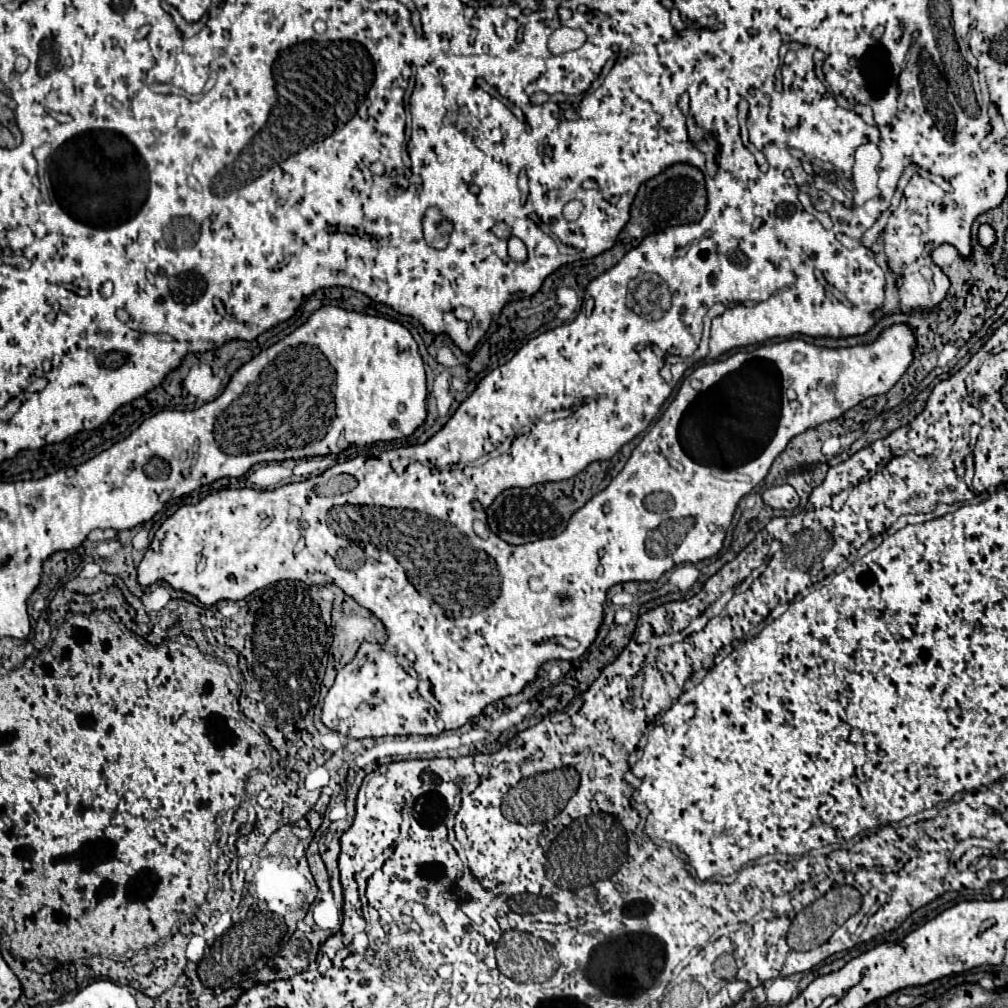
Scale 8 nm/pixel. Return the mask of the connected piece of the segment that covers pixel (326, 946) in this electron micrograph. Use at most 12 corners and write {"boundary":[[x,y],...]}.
{"boundary":[[337,933],[322,944],[320,951],[330,959],[345,946],[343,935]]}

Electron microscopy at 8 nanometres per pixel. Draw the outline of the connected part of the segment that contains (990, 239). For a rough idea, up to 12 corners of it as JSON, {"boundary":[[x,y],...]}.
{"boundary":[[981,224],[977,240],[985,250],[991,250],[997,240],[991,224]]}

